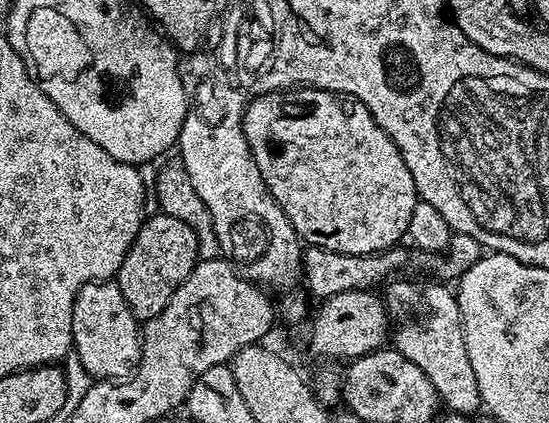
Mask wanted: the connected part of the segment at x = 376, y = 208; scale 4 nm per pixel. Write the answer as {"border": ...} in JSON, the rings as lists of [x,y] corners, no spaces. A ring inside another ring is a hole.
{"border":[[[312,88],[298,90],[301,90],[298,94],[274,92],[256,95],[246,105],[245,116],[241,120],[241,127],[247,136],[247,144],[251,148],[251,156],[255,160],[255,164],[259,164],[259,172],[263,176],[271,196],[277,201],[279,208],[283,208],[287,220],[295,228],[297,237],[301,239],[302,243],[327,248],[331,252],[347,252],[348,254],[380,254],[383,250],[394,249],[400,243],[397,241],[408,235],[411,212],[415,212],[415,204],[419,200],[415,180],[411,180],[411,171],[407,169],[407,164],[403,164],[403,156],[399,152],[399,148],[391,140],[391,136],[387,136],[387,132],[383,132],[383,128],[379,128],[379,124],[375,124],[371,112],[356,98],[344,94],[334,94],[332,90],[314,90]]]}

